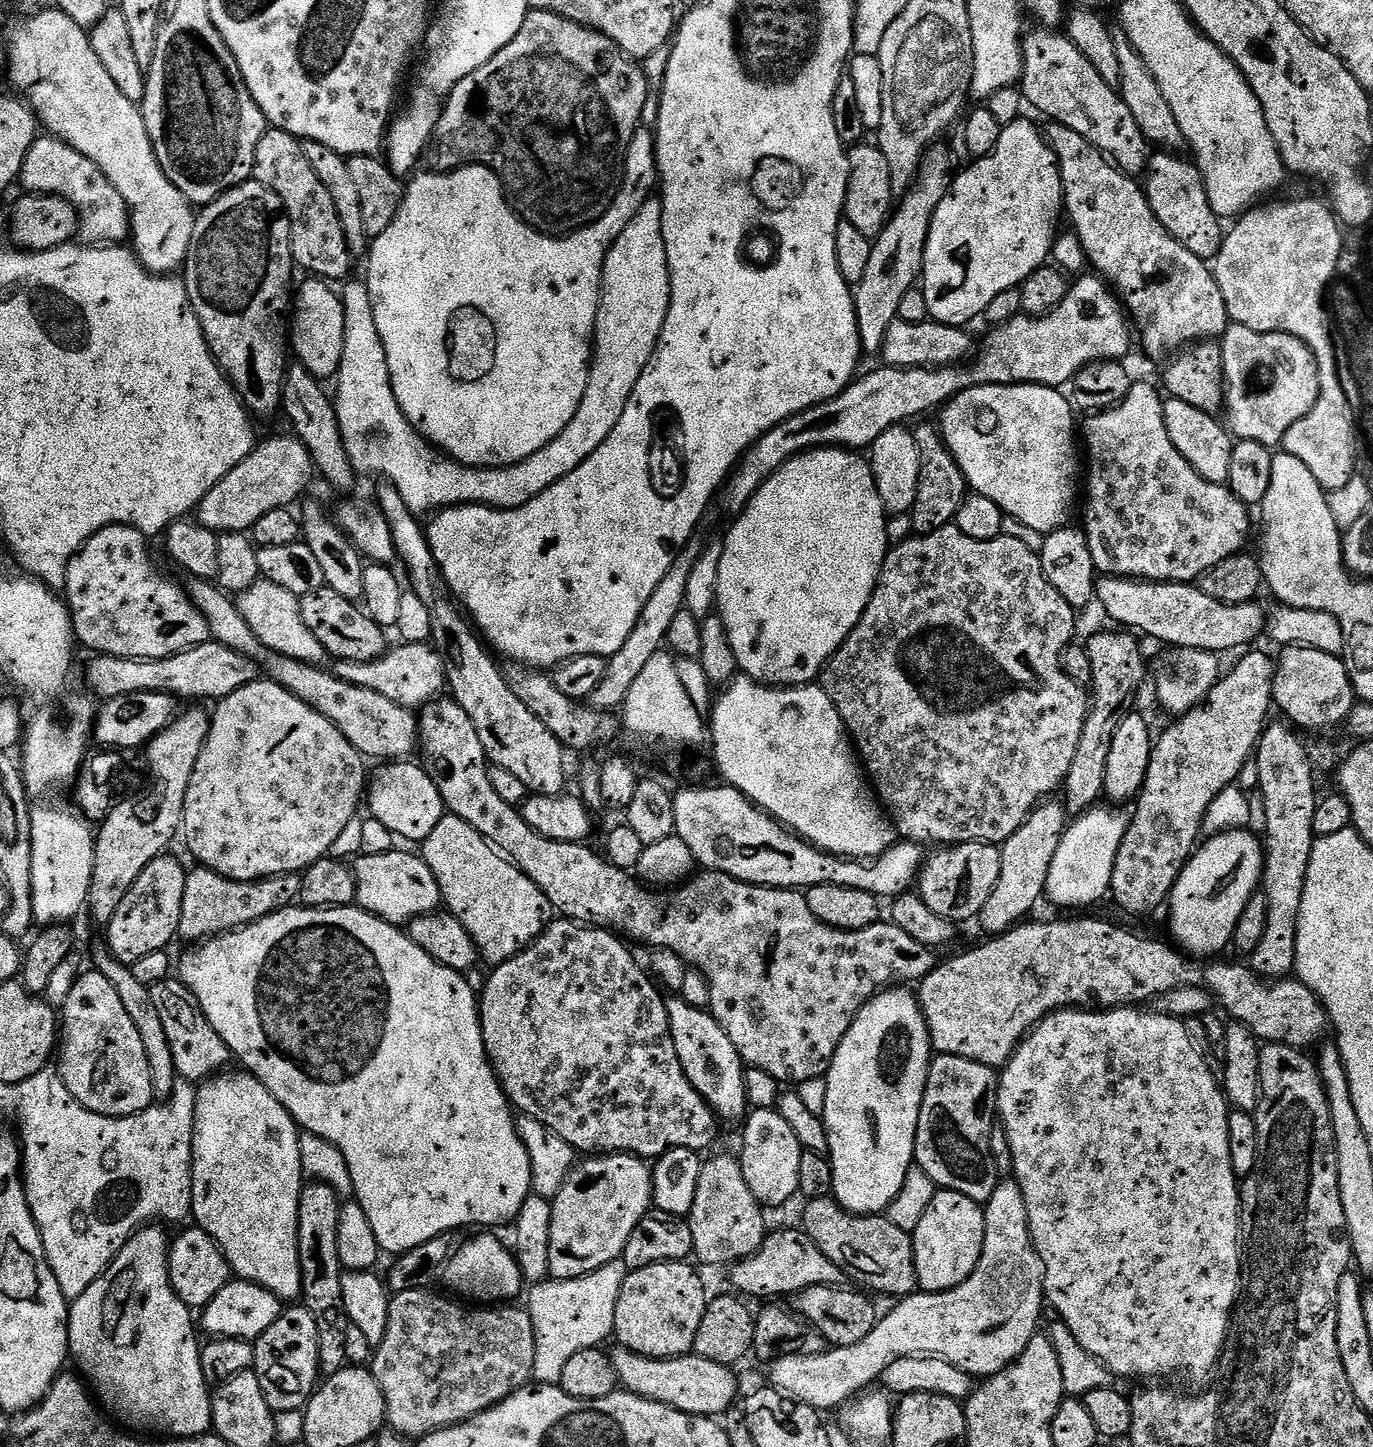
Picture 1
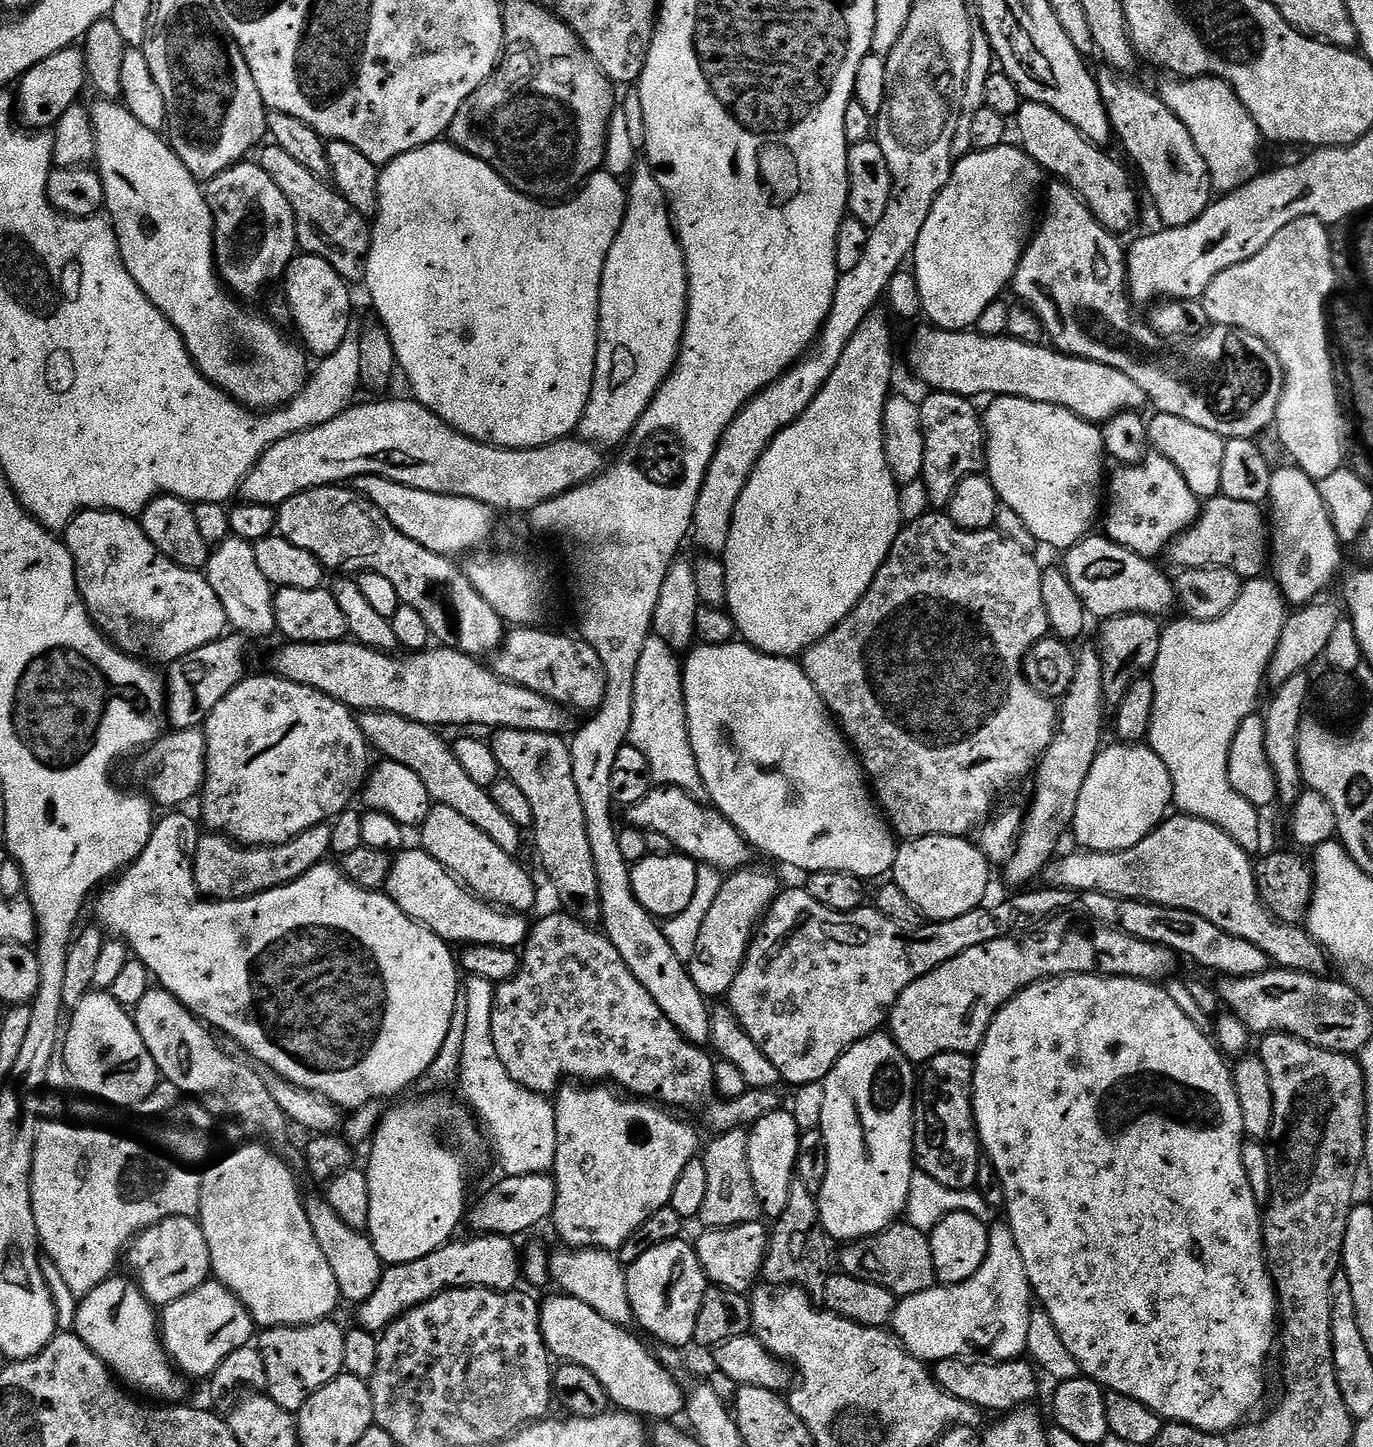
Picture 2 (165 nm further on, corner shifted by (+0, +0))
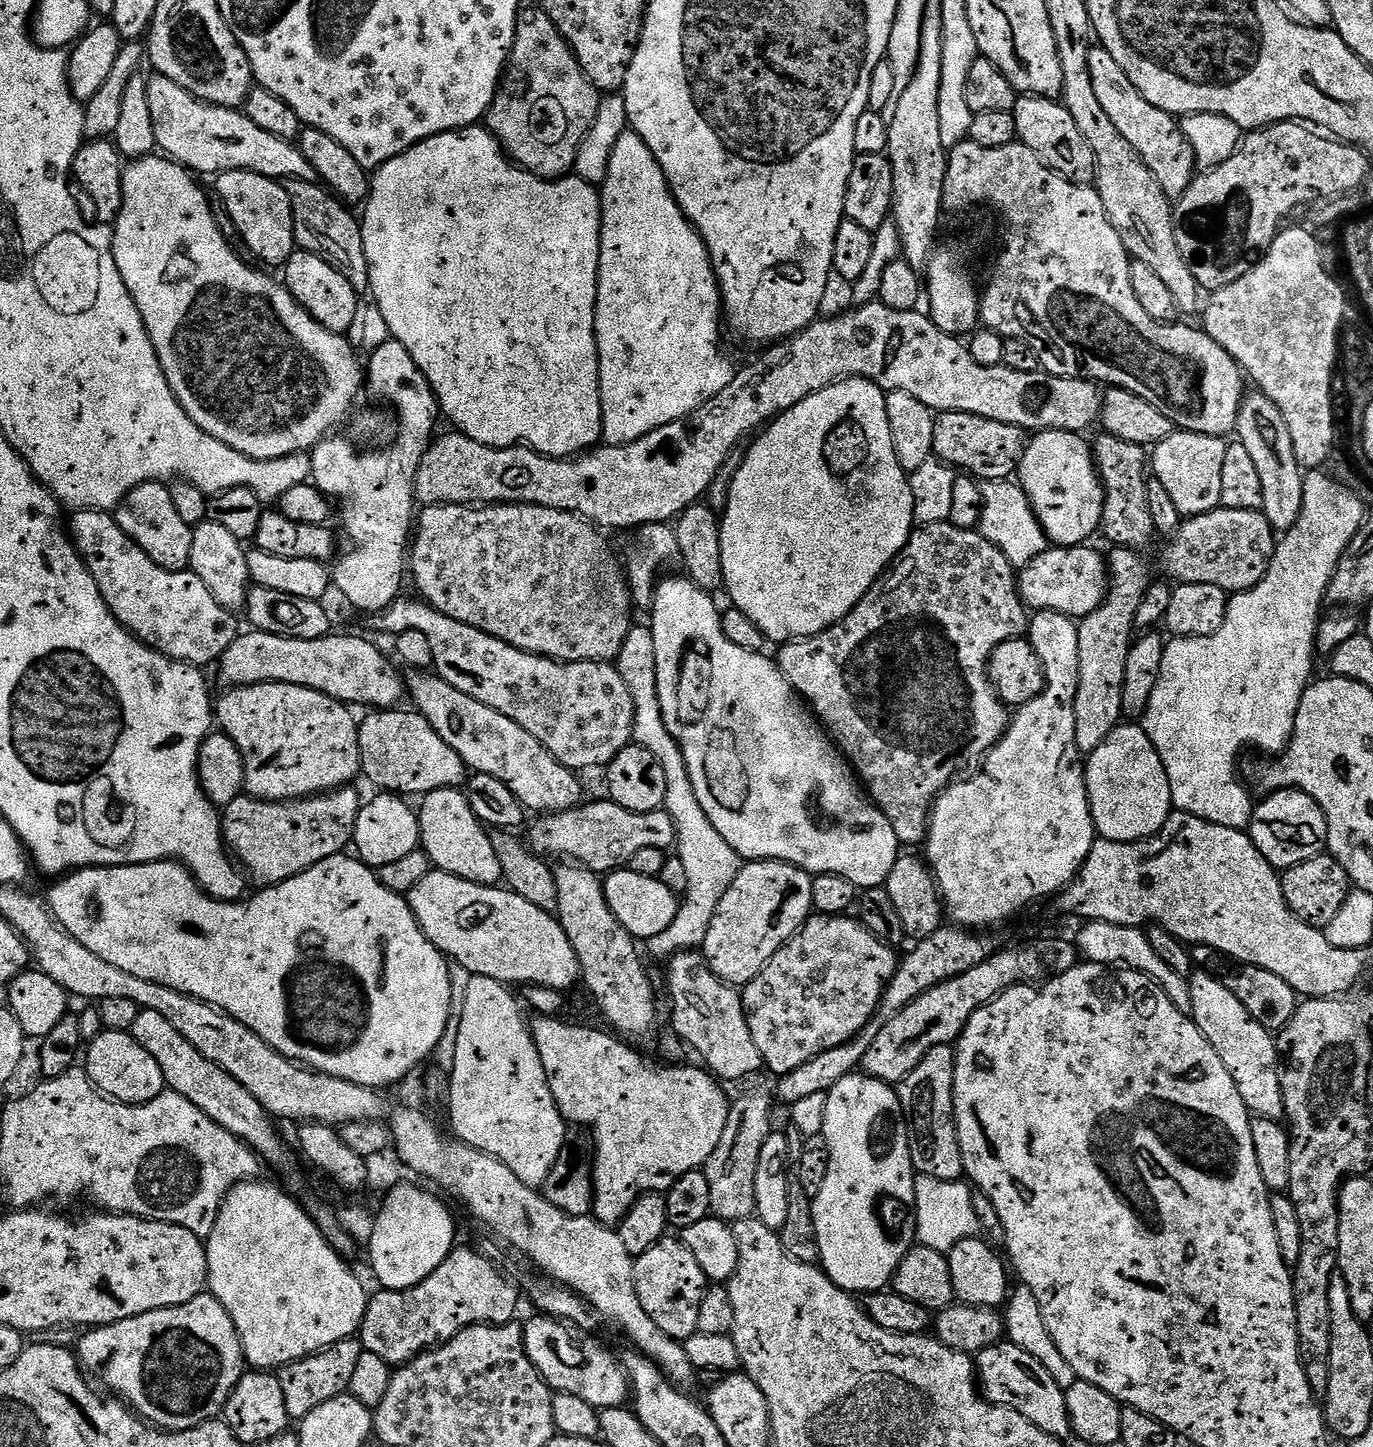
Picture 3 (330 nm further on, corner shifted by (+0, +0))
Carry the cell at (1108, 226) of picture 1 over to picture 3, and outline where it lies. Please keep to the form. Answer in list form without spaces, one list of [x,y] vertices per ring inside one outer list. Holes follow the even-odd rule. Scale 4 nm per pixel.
[[[1021,95],[1016,101],[1016,134],[1019,143],[1025,144],[1048,168],[1053,168],[1059,176],[1073,180],[1075,184],[1091,185],[1096,179],[1096,159],[1086,146],[1086,138],[1078,131],[1074,118],[1064,108],[1063,103],[1042,96]]]

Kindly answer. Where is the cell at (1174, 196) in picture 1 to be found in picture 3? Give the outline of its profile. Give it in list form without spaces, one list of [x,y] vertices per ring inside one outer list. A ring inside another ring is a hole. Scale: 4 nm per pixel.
[[[1094,46],[1090,50],[1090,82],[1094,82],[1094,95],[1098,97],[1098,103],[1102,110],[1118,126],[1118,134],[1138,150],[1138,154],[1150,166],[1154,178],[1162,186],[1162,190],[1169,198],[1179,198],[1187,190],[1198,175],[1196,155],[1190,146],[1190,142],[1184,137],[1177,117],[1172,116],[1166,110],[1158,110],[1158,106],[1150,106],[1142,94],[1126,78],[1122,66],[1110,58],[1106,49]]]

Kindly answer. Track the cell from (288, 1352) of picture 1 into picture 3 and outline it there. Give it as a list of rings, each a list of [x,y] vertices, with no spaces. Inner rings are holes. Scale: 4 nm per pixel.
[[[349,1338],[332,1344],[329,1348],[323,1348],[321,1352],[316,1352],[312,1356],[285,1364],[279,1369],[282,1395],[286,1398],[286,1410],[289,1417],[299,1422],[306,1414],[310,1414],[310,1410],[322,1406],[322,1402],[330,1402],[330,1398],[345,1395],[350,1386],[350,1378],[354,1375],[358,1358],[362,1358],[363,1353],[364,1348],[359,1339]]]

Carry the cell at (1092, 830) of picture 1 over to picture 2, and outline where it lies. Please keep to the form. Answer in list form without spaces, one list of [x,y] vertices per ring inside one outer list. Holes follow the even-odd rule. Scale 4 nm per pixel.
[[[1116,742],[1113,745],[1113,748],[1105,747],[1094,766],[1090,766],[1086,786],[1082,786],[1082,794],[1078,794],[1078,806],[1070,825],[1071,831],[1076,831],[1076,840],[1080,843],[1077,845],[1089,852],[1125,852],[1138,846],[1142,838],[1164,823],[1174,804],[1170,770],[1166,770],[1166,762],[1162,762],[1152,748],[1143,743]]]

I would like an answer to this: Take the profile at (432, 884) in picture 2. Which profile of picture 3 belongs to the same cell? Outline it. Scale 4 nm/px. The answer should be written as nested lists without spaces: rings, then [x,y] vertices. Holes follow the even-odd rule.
[[[433,870],[406,894],[406,899],[426,938],[453,965],[461,964],[465,973],[494,978],[509,986],[537,984],[561,993],[581,979],[574,946],[570,946],[559,920],[507,887],[475,884]]]

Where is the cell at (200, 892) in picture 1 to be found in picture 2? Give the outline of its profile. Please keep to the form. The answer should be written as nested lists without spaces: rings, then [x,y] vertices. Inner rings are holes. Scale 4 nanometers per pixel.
[[[319,824],[306,830],[288,844],[275,846],[241,846],[223,834],[204,834],[201,835],[198,850],[192,858],[192,873],[196,879],[196,889],[200,891],[201,897],[217,902],[221,900],[245,900],[247,896],[269,892],[302,878],[314,866],[325,863],[329,859],[331,851],[332,830],[328,824]]]

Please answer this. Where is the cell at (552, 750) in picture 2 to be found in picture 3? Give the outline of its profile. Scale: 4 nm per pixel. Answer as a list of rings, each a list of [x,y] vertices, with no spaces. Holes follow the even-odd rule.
[[[571,862],[561,863],[561,868],[557,867],[555,869],[555,876],[557,880],[558,888],[558,904],[555,910],[555,919],[559,920],[562,930],[566,934],[566,938],[570,938],[570,946],[574,946],[574,954],[578,958],[578,966],[580,967],[580,975],[582,977],[582,984],[588,987],[588,992],[592,995],[592,1000],[594,1003],[600,1007],[600,1012],[604,1015],[603,1023],[607,1025],[613,1033],[619,1034],[621,1037],[629,1038],[628,1036],[644,1036],[652,1027],[656,1024],[656,992],[652,989],[652,980],[648,977],[648,972],[644,969],[645,957],[642,955],[640,957],[640,952],[636,947],[638,947],[637,941],[628,933],[626,926],[622,926],[622,922],[618,922],[618,918],[614,918],[614,910],[610,910],[610,906],[606,902],[606,894],[604,893],[604,880],[601,879],[599,875],[595,872],[591,872],[589,868],[581,868],[578,864],[573,864]]]

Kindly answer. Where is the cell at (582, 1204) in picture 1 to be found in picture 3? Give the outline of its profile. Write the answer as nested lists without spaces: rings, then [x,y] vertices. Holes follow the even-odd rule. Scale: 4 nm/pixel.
[[[537,1015],[530,1024],[532,1037],[562,1118],[577,1129],[587,1130],[592,1137],[591,1215],[616,1226],[639,1196],[667,1193],[682,1174],[703,1169],[722,1138],[722,1130],[726,1130],[730,1096],[724,1093],[725,1085],[703,1066],[655,1068],[646,1057],[627,1048],[619,1035],[603,1027],[583,1028],[580,1024],[563,1024],[562,1020]]]

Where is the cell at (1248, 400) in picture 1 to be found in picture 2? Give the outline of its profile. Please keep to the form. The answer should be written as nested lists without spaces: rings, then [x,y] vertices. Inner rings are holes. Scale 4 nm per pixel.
[[[1052,182],[1052,185],[1049,186],[1048,205],[1044,208],[1044,216],[1045,220],[1041,224],[1039,221],[1028,247],[1024,250],[1024,256],[1020,259],[1020,265],[1016,271],[1014,289],[1016,288],[1016,296],[1020,299],[1017,301],[1040,319],[1041,326],[1046,329],[1047,339],[1051,341],[1056,351],[1063,352],[1065,356],[1077,356],[1090,362],[1102,362],[1102,366],[1121,369],[1122,374],[1126,374],[1126,378],[1130,378],[1130,382],[1134,382],[1139,389],[1146,393],[1148,404],[1151,407],[1154,406],[1153,409],[1166,414],[1174,414],[1178,418],[1186,418],[1186,422],[1194,422],[1194,426],[1202,426],[1202,430],[1214,430],[1214,434],[1223,436],[1225,441],[1250,440],[1259,437],[1259,432],[1264,432],[1267,428],[1269,431],[1275,425],[1280,396],[1284,393],[1284,371],[1280,369],[1280,364],[1276,361],[1274,353],[1260,346],[1256,346],[1253,352],[1244,352],[1244,343],[1246,343],[1244,333],[1236,328],[1221,328],[1219,326],[1209,327],[1207,331],[1195,337],[1191,342],[1181,343],[1177,347],[1180,348],[1177,352],[1151,352],[1147,344],[1148,336],[1150,337],[1149,325],[1147,323],[1131,324],[1128,321],[1132,316],[1131,310],[1133,311],[1134,305],[1128,295],[1128,266],[1125,245],[1120,245],[1116,241],[1119,239],[1098,223],[1095,214],[1085,206],[1084,201],[1067,184]]]

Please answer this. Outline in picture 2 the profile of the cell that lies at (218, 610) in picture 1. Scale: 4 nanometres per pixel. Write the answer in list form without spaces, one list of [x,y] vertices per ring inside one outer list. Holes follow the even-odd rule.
[[[365,712],[359,717],[359,722],[360,729],[364,732],[369,745],[375,751],[377,748],[385,761],[401,763],[402,766],[409,767],[418,774],[425,783],[432,802],[445,804],[450,806],[450,810],[462,814],[462,818],[467,818],[507,853],[513,856],[519,853],[518,850],[522,844],[522,830],[510,818],[507,818],[502,810],[499,810],[491,798],[491,793],[478,786],[474,778],[470,778],[466,770],[462,770],[462,764],[458,762],[453,745],[447,744],[436,733],[439,731],[435,727],[419,724],[389,712]]]

